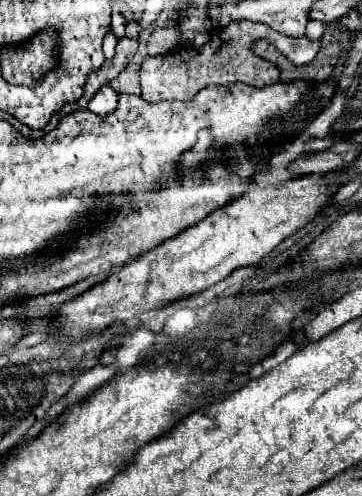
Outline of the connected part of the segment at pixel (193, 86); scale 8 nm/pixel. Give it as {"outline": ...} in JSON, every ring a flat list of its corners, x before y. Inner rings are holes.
{"outline":[[252,21,230,23,228,29,226,27,222,29,222,33,220,31,214,33,212,41,206,43,202,49,176,49,166,55,146,57,146,61,142,63,142,69,140,69,142,97,146,101,164,101,164,99,188,101,200,89,204,89,212,83,228,85,228,83,240,81,240,83,248,83,252,87,266,87,270,83,278,83,280,69,262,57,256,57,250,49,250,45,258,39,268,39,270,43,276,43,276,49,292,63,308,63,310,55,316,55,316,51,318,51,318,49,296,49,296,53,288,53,288,49,292,49,292,37,284,37,284,35,276,33,274,29,268,29,268,25,260,25,260,23,252,23],[238,27,242,27,242,33,234,35,234,29,238,29]]}

